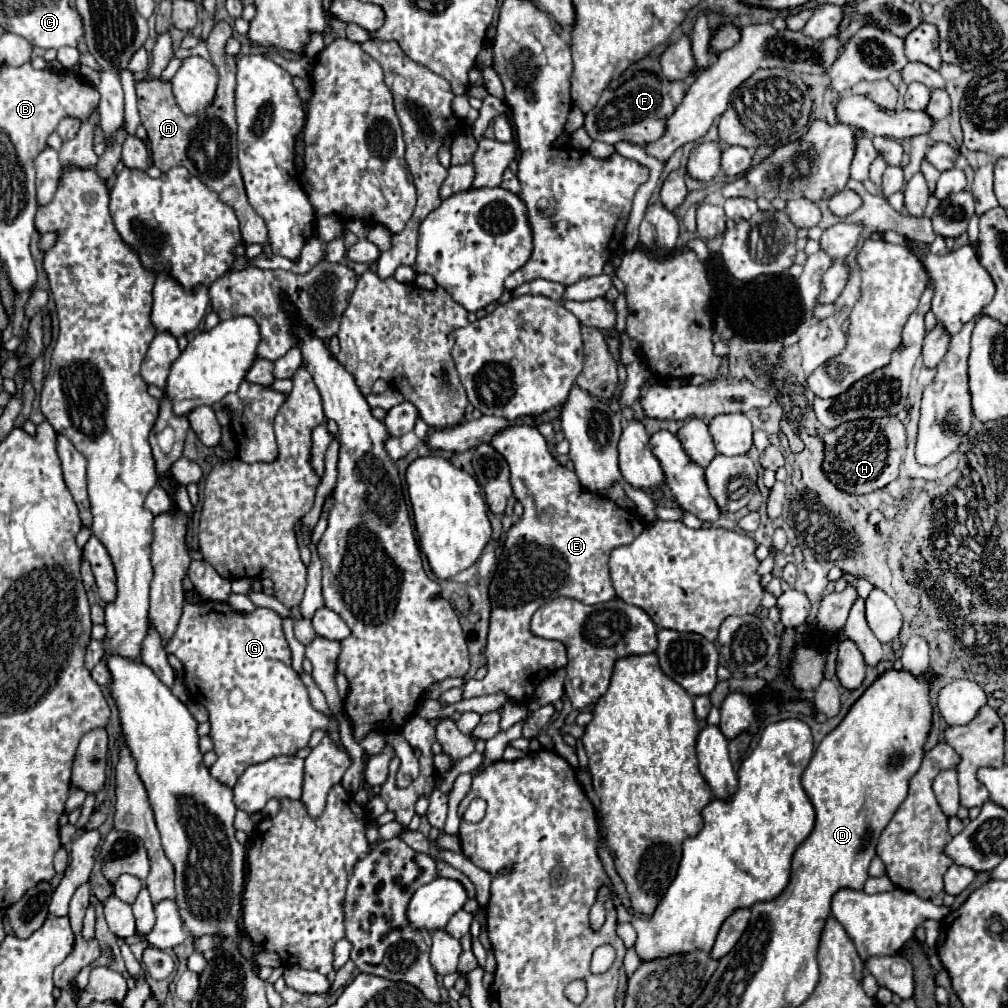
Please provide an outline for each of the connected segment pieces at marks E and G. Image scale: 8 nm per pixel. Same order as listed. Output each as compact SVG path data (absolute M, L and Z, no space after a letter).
M514 426L506 428L506 432L500 432L492 446L506 458L510 466L510 484L514 488L514 496L522 502L524 514L518 524L514 524L504 542L504 552L500 558L500 564L494 572L494 578L490 582L490 630L488 630L488 644L486 644L486 666L488 674L482 680L468 680L464 684L462 698L474 698L484 694L506 694L508 700L516 702L530 702L534 698L536 688L540 686L544 676L550 676L558 668L566 666L566 646L562 642L536 638L530 630L530 618L532 614L546 604L550 598L556 596L568 596L574 600L580 600L582 604L598 604L608 602L616 594L610 594L610 550L618 546L630 544L644 528L642 518L636 518L632 512L620 508L608 498L596 498L582 490L578 484L578 478L572 470L562 466L552 452L548 450L546 438L536 428L526 426Z
M224 602L184 604L180 624L164 650L184 664L184 682L190 696L208 710L210 736L218 756L210 774L228 788L234 788L236 780L250 764L266 762L274 756L296 754L308 746L314 730L328 728L328 716L312 708L308 690L300 674L292 668L292 654L284 638L282 620L270 608L256 608L256 612L246 614L232 610Z

